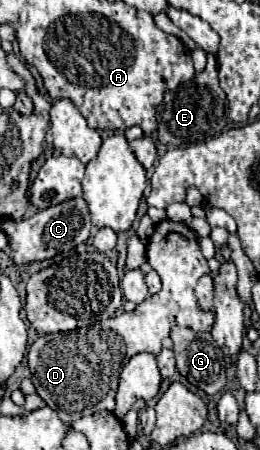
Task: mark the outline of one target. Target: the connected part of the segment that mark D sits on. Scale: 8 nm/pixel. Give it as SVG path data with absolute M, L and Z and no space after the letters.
M163 221L147 245L147 259L159 273L163 289L135 307L131 313L115 315L93 327L73 329L65 333L41 335L27 353L31 381L41 399L57 411L57 415L71 423L85 413L113 411L115 391L123 365L137 353L159 355L161 341L169 337L175 325L191 327L193 331L211 331L215 323L213 311L203 311L195 297L195 283L199 277L211 273L207 259L201 255L197 235L183 223Z

